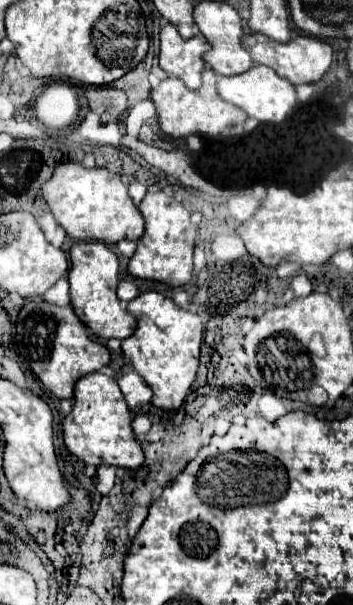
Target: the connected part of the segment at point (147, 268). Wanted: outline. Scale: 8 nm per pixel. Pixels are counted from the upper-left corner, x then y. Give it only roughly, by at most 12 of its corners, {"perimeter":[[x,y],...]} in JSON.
{"perimeter":[[162,190],[138,208],[146,232],[130,258],[136,278],[184,286],[198,228]]}

